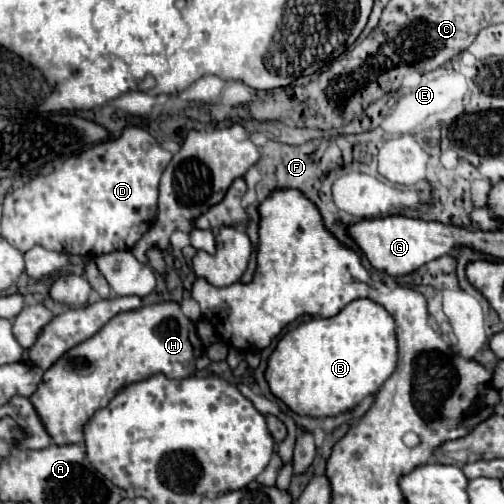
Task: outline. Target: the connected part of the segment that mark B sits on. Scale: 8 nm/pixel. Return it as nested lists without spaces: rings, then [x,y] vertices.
[[[368,298],[354,300],[346,304],[332,318],[314,318],[300,324],[296,330],[286,332],[276,350],[272,352],[266,368],[266,380],[274,396],[278,396],[292,412],[302,416],[338,416],[346,410],[358,406],[366,396],[376,394],[388,376],[396,370],[398,350],[396,350],[396,332],[394,318],[376,302]]]

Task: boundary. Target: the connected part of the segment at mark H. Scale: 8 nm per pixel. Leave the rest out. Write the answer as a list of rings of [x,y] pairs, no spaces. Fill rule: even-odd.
[[[158,302],[158,304],[142,306],[138,310],[120,312],[110,322],[106,322],[94,336],[76,344],[64,356],[60,356],[44,372],[44,378],[38,384],[38,390],[30,396],[30,402],[38,408],[38,414],[42,416],[46,428],[50,428],[50,436],[54,444],[82,442],[82,428],[86,420],[98,408],[104,408],[118,394],[118,390],[122,390],[126,384],[146,380],[154,374],[164,374],[166,378],[174,378],[174,380],[188,378],[196,370],[196,358],[200,352],[202,352],[202,342],[196,334],[196,324],[182,314],[178,302]]]

